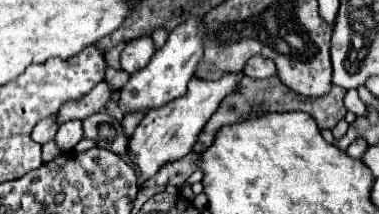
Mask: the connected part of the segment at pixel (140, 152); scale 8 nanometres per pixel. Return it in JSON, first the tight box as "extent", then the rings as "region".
{"extent":[128,74,244,188],"region":[[[226,74],[216,82],[210,80],[200,80],[200,78],[192,78],[188,82],[188,92],[174,100],[168,102],[162,108],[150,110],[146,112],[146,116],[142,118],[142,122],[138,124],[136,132],[132,134],[130,142],[128,142],[128,156],[130,162],[138,168],[140,176],[138,176],[138,188],[144,186],[146,180],[150,180],[164,164],[168,162],[176,162],[180,158],[184,158],[188,152],[192,152],[192,146],[198,140],[198,134],[202,132],[206,120],[216,112],[220,100],[228,94],[234,92],[238,80],[244,74]]]}

